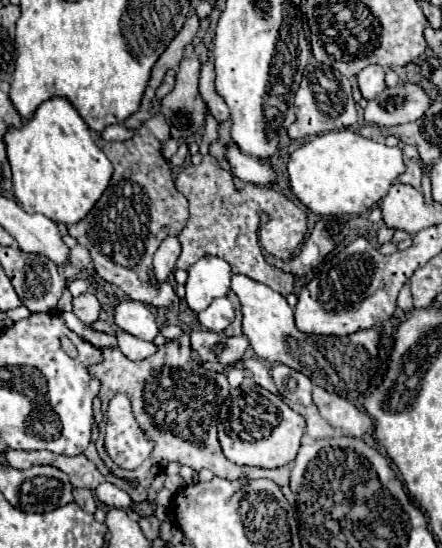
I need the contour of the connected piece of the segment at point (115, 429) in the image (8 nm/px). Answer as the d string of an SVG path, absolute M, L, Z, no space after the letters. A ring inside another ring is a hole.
M117 393L107 409L105 451L121 469L137 469L153 451L155 443L141 431L125 393Z

